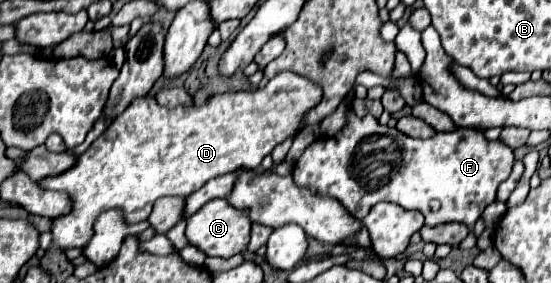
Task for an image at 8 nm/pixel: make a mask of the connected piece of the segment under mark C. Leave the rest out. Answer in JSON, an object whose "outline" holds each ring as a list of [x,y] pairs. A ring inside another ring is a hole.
{"outline":[[[215,198],[213,202],[207,202],[205,206],[201,206],[201,210],[197,214],[191,214],[187,218],[185,234],[189,238],[189,244],[203,250],[207,256],[229,258],[233,254],[247,250],[251,224],[253,222],[249,222],[249,210],[233,210],[233,206],[229,206],[227,198]]]}

